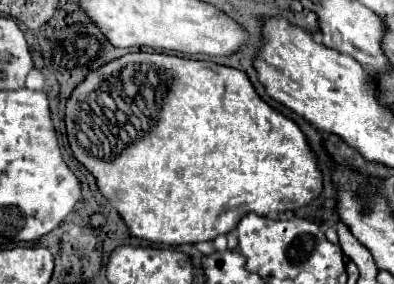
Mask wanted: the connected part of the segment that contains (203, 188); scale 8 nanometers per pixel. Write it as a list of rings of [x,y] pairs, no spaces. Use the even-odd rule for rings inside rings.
[[[130,53],[120,59],[114,59],[102,65],[98,71],[92,71],[72,91],[66,103],[66,133],[68,133],[70,147],[74,151],[74,157],[86,169],[92,171],[92,175],[98,181],[98,189],[108,197],[112,207],[120,211],[130,233],[158,245],[184,245],[184,243],[212,241],[218,235],[226,235],[234,231],[246,213],[254,211],[264,217],[278,217],[280,213],[306,207],[322,193],[322,171],[318,167],[318,155],[310,147],[300,127],[292,119],[284,117],[280,111],[270,107],[256,93],[252,81],[248,79],[244,71],[210,63],[210,61],[194,61],[194,59],[184,59],[176,55],[164,55],[164,53]]]

